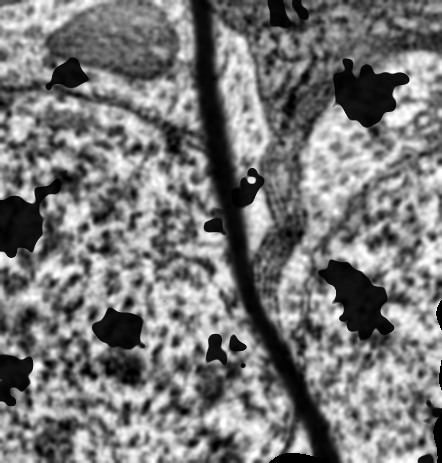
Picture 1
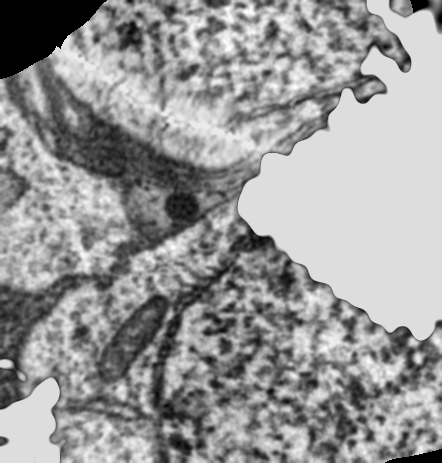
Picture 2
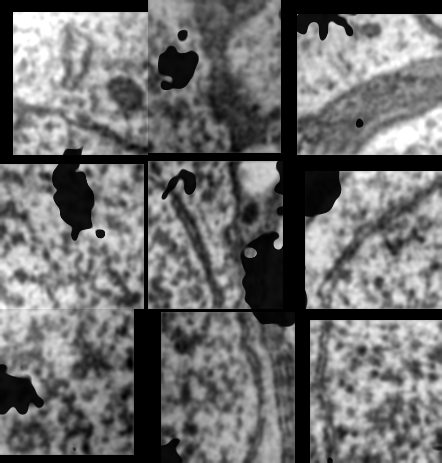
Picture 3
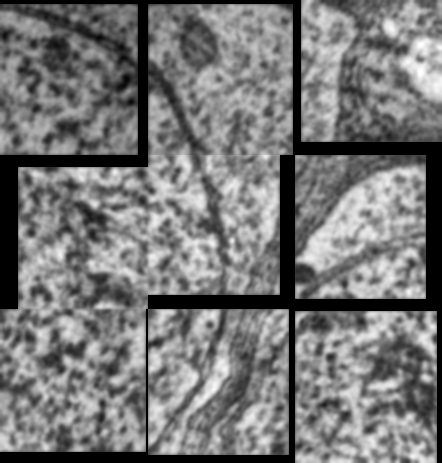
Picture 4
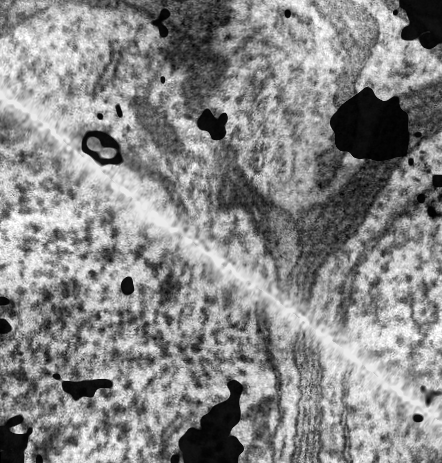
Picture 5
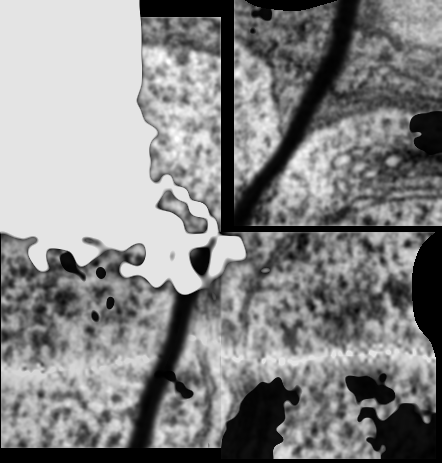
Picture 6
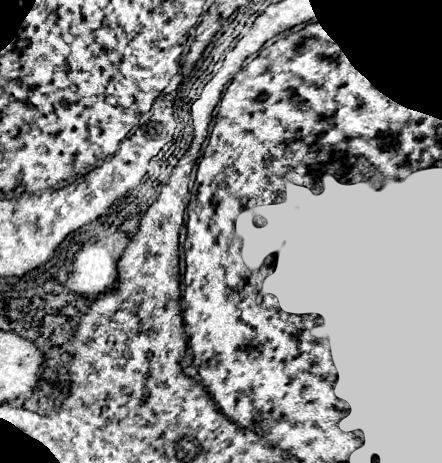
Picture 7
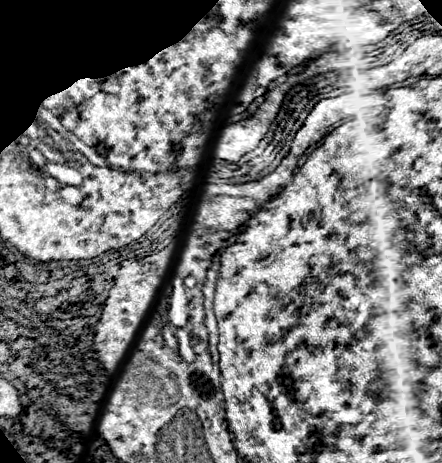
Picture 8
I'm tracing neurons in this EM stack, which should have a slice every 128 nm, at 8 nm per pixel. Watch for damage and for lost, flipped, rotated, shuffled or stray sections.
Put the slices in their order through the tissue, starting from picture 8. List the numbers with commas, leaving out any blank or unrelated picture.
8, 1, 6, 4, 7, 3, 2, 5

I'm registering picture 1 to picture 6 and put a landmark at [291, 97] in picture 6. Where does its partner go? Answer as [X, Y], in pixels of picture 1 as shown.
[266, 57]

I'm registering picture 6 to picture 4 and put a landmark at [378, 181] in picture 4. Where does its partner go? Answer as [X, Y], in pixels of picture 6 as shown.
[310, 164]

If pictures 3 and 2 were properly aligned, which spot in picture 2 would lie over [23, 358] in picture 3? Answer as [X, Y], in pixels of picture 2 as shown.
[404, 377]

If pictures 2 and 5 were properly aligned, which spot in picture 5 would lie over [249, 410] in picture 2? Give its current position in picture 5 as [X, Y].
[74, 215]

